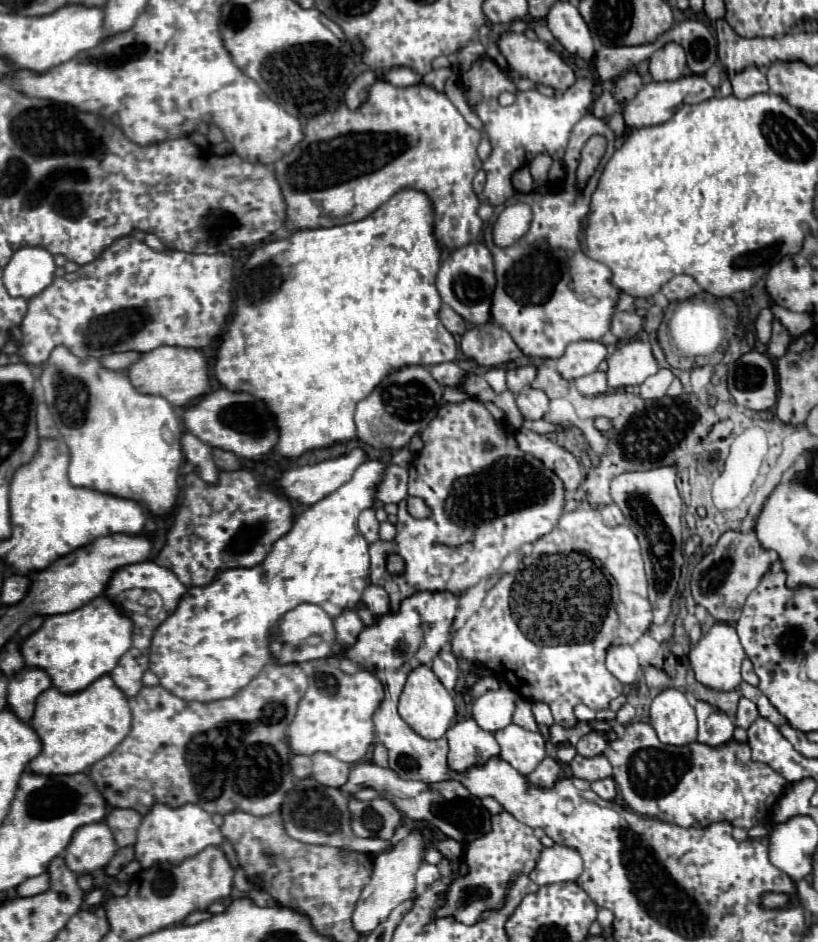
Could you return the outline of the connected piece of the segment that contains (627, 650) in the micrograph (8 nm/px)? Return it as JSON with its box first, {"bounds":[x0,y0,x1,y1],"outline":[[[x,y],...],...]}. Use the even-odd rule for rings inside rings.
{"bounds":[607,645,639,685],"outline":[[[615,645],[607,649],[607,669],[623,683],[631,685],[639,677],[639,661],[631,645]]]}

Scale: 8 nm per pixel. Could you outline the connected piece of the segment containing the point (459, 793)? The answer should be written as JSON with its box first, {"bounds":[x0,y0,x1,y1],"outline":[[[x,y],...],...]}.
{"bounds":[341,761,491,845],"outline":[[[361,761],[351,769],[349,779],[341,787],[341,791],[345,795],[355,795],[363,787],[373,787],[375,791],[379,791],[381,797],[395,803],[395,807],[403,813],[403,817],[425,821],[429,823],[429,827],[441,829],[449,839],[455,839],[463,845],[491,831],[491,813],[481,805],[481,799],[473,797],[467,791],[467,787],[463,787],[459,781],[441,781],[441,783],[431,783],[431,785],[423,781],[405,781],[397,777],[397,773],[393,773],[391,769],[383,769],[383,767],[377,767],[375,763]]]}

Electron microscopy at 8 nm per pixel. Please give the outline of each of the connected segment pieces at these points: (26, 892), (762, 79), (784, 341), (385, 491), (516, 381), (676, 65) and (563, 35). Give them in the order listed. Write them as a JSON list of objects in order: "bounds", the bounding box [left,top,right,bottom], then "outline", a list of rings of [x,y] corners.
[{"bounds":[17,873,49,897],"outline":[[[43,873],[41,877],[31,877],[29,881],[21,883],[17,887],[17,895],[21,897],[31,897],[31,895],[37,895],[37,893],[43,893],[45,889],[49,889],[49,875]]]},{"bounds":[731,67,769,99],"outline":[[[747,67],[747,69],[739,71],[737,75],[733,75],[731,85],[733,85],[733,95],[741,97],[741,99],[769,91],[767,77],[757,67]]]},{"bounds":[767,319,793,357],"outline":[[[773,319],[773,335],[771,335],[771,341],[769,341],[769,347],[767,347],[769,355],[771,357],[783,357],[787,353],[787,347],[789,347],[791,341],[793,341],[793,337],[781,325],[781,321]]]},{"bounds":[375,465,407,503],"outline":[[[387,465],[383,479],[375,489],[375,499],[381,503],[399,503],[401,499],[407,499],[407,469]]]},{"bounds":[507,367,535,393],"outline":[[[515,367],[507,371],[507,387],[511,393],[521,391],[535,379],[535,367]]]},{"bounds":[649,43,687,81],"outline":[[[667,43],[659,51],[653,53],[649,61],[649,71],[655,81],[671,81],[681,77],[687,71],[685,51],[677,43]]]},{"bounds":[547,1,593,61],"outline":[[[559,1],[557,5],[553,5],[547,15],[547,27],[569,53],[577,53],[585,61],[593,57],[593,37],[573,3]]]}]

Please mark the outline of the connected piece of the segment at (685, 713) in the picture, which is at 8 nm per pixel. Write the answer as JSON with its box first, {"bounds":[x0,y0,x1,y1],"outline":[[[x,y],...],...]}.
{"bounds":[651,689,697,745],"outline":[[[665,689],[653,699],[651,725],[665,745],[689,745],[697,739],[695,709],[677,689]]]}

